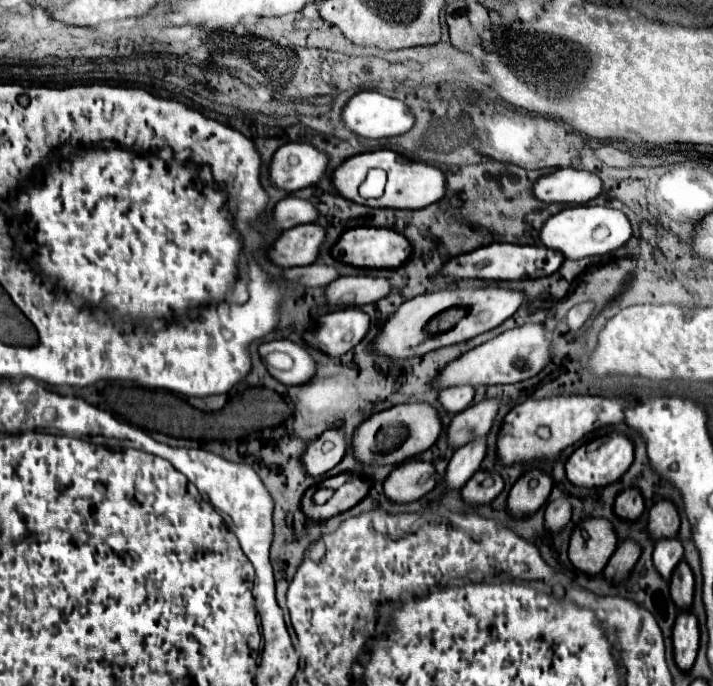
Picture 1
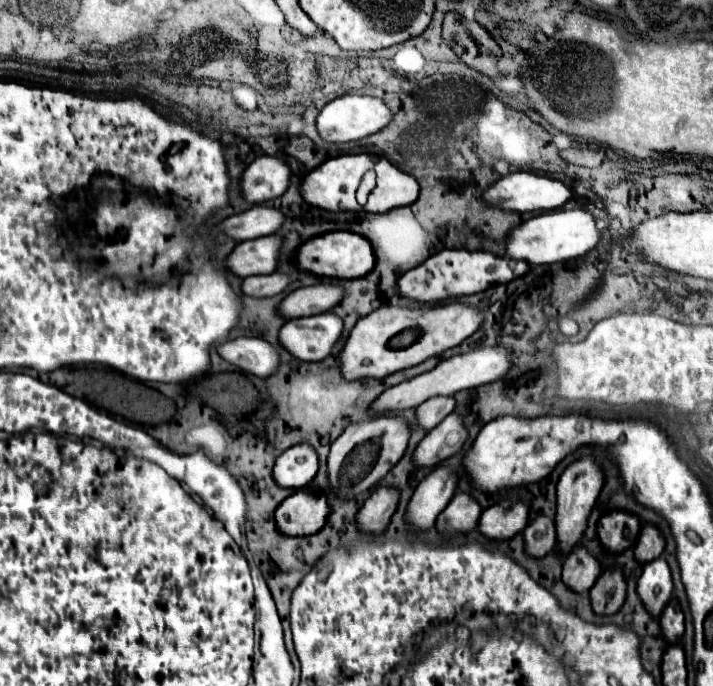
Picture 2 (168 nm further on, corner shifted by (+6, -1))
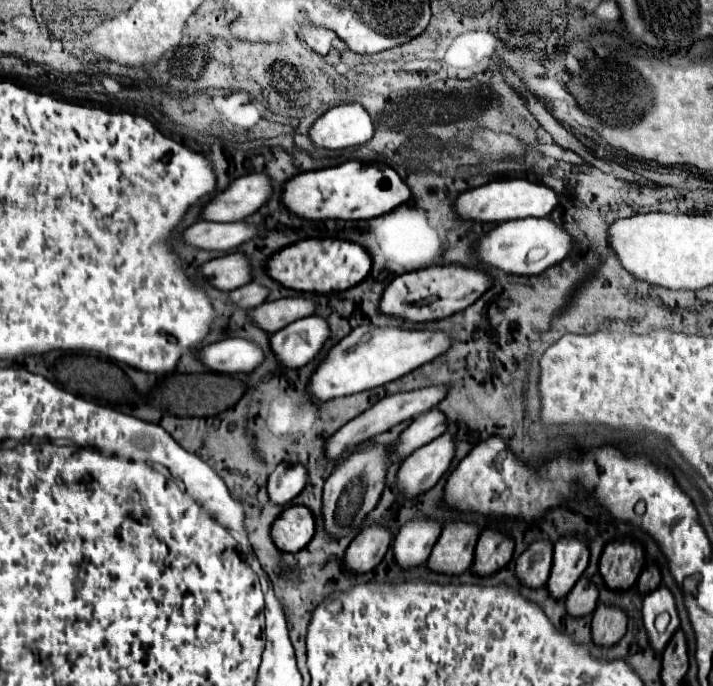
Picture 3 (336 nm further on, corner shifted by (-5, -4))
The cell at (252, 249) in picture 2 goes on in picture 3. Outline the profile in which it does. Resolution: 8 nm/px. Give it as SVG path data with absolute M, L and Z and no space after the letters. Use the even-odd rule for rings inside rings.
M243 253L211 259L199 267L199 273L219 291L233 291L251 281L249 259Z

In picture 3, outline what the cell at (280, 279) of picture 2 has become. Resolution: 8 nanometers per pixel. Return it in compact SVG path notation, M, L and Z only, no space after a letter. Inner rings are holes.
M247 283L235 291L229 293L229 299L233 305L241 307L241 309L253 309L257 305L261 305L265 299L267 299L267 289L261 287L261 285L255 285L255 283Z

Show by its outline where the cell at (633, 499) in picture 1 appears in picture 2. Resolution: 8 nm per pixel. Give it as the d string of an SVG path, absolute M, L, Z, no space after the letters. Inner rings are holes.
M612 510L610 514L604 514L598 522L600 542L606 550L614 554L632 548L638 538L638 532L640 532L638 516L626 510Z

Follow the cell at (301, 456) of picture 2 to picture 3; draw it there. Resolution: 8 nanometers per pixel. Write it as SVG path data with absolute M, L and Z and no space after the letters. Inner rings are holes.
M281 463L267 479L267 495L273 505L289 505L305 487L307 471L303 465Z

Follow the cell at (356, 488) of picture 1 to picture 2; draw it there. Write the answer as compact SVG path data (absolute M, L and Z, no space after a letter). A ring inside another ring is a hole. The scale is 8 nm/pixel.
M296 490L290 494L280 510L276 510L276 526L284 534L308 536L316 534L330 514L330 504L326 494L314 494L310 490Z

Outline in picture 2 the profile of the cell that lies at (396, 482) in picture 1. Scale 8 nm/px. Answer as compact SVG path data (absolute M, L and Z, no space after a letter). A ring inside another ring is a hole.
M378 486L358 512L358 526L366 532L382 534L398 508L400 490L394 486Z

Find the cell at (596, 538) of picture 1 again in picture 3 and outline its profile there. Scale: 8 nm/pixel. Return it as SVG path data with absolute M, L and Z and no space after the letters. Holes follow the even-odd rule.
M585 575L575 583L571 593L565 599L567 615L571 617L585 617L591 615L597 607L597 589L585 579Z

